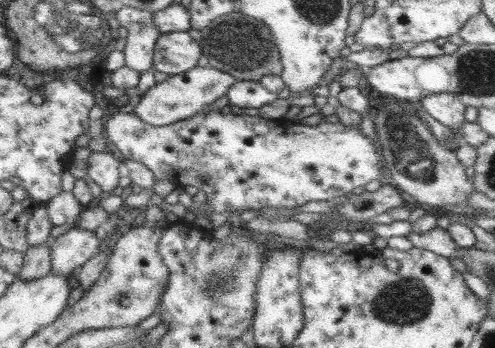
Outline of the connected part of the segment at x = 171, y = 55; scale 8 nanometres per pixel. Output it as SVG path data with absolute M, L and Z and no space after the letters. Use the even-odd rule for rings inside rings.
M188 32L160 34L153 53L154 67L169 75L182 74L198 65L202 53L200 45Z

